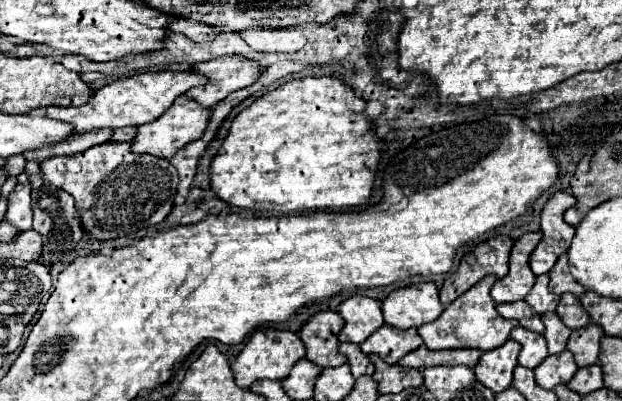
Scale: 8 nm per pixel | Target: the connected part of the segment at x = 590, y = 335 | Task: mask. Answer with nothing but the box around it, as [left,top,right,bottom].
[567,323,603,367]

